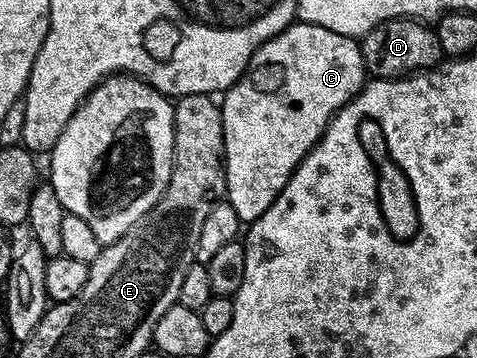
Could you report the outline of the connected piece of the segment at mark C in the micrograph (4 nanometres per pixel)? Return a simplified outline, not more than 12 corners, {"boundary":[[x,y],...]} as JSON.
{"boundary":[[293,22],[223,93],[226,200],[272,205],[365,83],[359,43]]}

